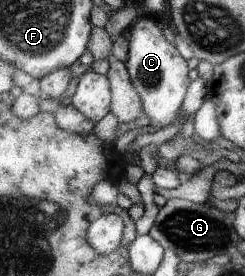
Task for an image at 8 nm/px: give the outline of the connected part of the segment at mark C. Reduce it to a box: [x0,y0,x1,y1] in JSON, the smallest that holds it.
[126,17,192,131]

